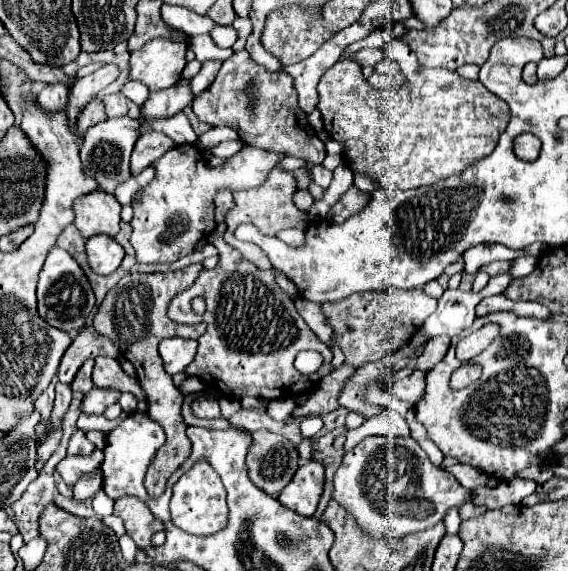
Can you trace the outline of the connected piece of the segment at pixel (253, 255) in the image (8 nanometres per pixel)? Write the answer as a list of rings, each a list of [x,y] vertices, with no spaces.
[[[273,169],[267,177],[267,181],[261,185],[261,187],[255,187],[255,189],[247,189],[247,191],[237,191],[235,193],[235,207],[225,215],[225,223],[227,225],[227,231],[225,231],[225,241],[229,245],[233,245],[235,249],[239,249],[243,253],[245,259],[249,259],[255,267],[259,269],[267,269],[267,271],[273,271],[273,265],[269,263],[269,259],[263,255],[263,251],[259,247],[253,247],[249,243],[243,243],[243,241],[237,241],[233,231],[241,225],[241,223],[253,223],[259,227],[259,231],[267,233],[267,235],[277,235],[277,231],[281,229],[289,229],[289,227],[297,227],[297,229],[307,229],[309,225],[309,217],[305,211],[299,211],[295,205],[293,205],[293,193],[297,191],[297,185],[295,185],[295,179],[291,173],[283,171],[283,169]]]

